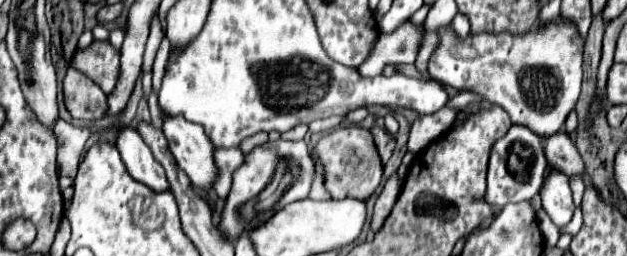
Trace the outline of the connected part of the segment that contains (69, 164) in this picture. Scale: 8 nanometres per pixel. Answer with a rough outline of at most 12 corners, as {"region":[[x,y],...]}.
{"region":[[56,120],[58,174],[75,177],[92,130]]}

